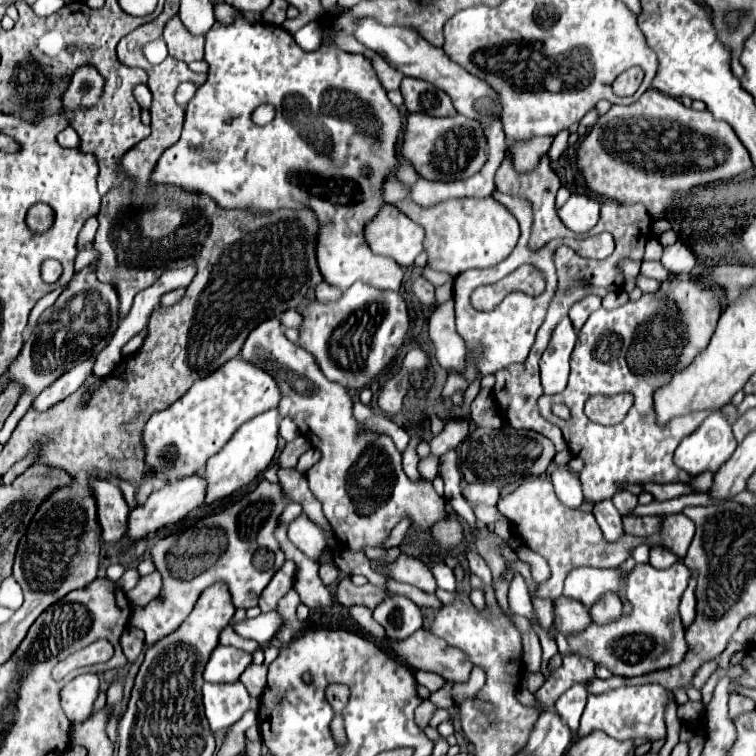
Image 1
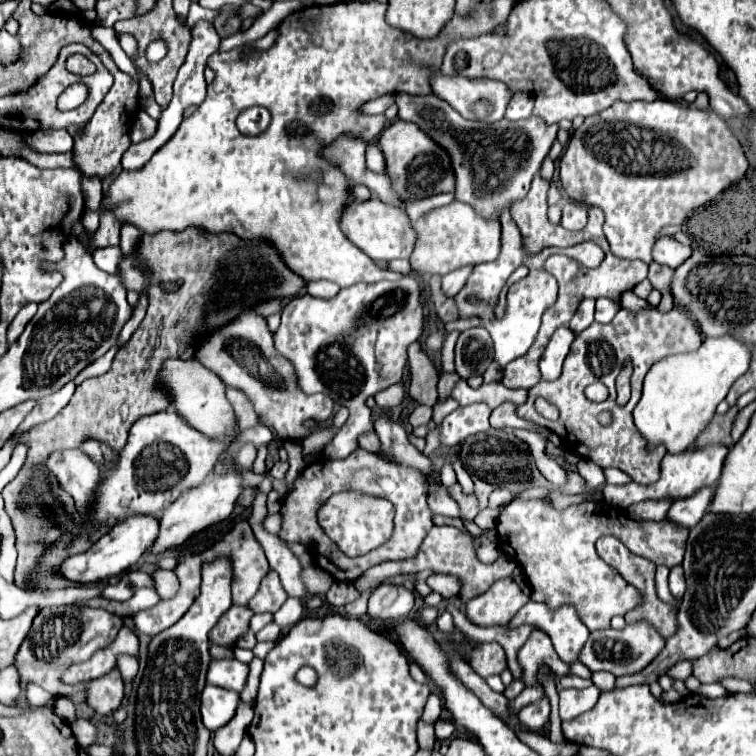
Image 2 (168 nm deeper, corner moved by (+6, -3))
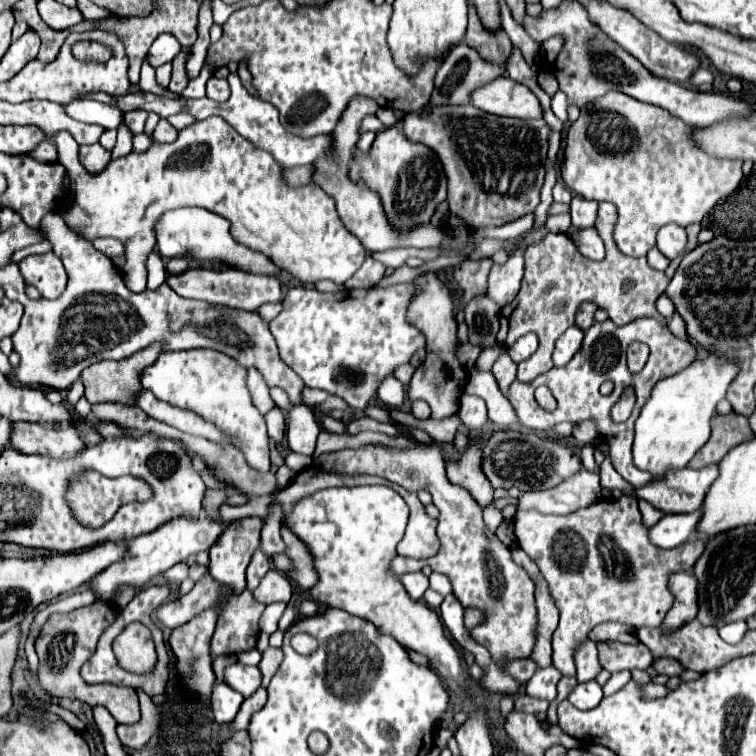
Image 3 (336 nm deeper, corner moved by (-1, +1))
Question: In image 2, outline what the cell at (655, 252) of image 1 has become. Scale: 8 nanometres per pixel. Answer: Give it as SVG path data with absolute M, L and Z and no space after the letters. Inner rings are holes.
M668 99L650 103L614 101L614 105L604 109L604 113L586 117L584 123L574 129L568 149L560 159L560 181L570 199L584 205L596 205L606 213L604 235L616 257L650 263L650 249L662 227L682 225L694 209L710 203L724 189L744 177L746 169L748 161L740 141L722 117L694 107L684 107Z

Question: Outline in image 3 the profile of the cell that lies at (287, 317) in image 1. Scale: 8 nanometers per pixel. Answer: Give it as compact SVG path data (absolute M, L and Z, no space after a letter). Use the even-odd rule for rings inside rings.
M193 267L187 269L181 275L169 275L167 283L181 295L189 299L201 299L211 305L225 305L225 307L237 307L247 311L257 311L265 303L277 303L281 301L281 287L275 277L269 275L255 275L239 269L207 269L207 267Z

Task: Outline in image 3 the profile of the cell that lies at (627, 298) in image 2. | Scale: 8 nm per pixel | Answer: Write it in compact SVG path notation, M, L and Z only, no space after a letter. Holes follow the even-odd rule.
M661 295L661 297L657 297L657 301L655 301L655 309L657 309L657 313L663 315L665 319L671 319L671 313L673 313L675 307L673 307L673 303L671 303L669 297Z

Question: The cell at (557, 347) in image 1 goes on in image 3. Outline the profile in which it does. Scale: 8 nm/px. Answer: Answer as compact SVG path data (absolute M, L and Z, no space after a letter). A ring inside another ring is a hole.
M575 325L569 327L555 343L555 351L553 351L553 363L555 367L563 367L571 361L571 357L579 351L583 341L583 331L577 329Z

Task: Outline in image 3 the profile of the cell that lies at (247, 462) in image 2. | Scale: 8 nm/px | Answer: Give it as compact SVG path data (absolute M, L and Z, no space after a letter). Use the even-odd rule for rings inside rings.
M193 349L193 351L165 351L159 359L141 373L141 385L149 389L157 399L177 405L179 409L193 409L205 421L213 421L223 435L235 441L247 459L247 463L259 471L271 471L269 461L269 437L265 427L265 417L253 407L249 391L245 387L247 371L225 353L213 349Z

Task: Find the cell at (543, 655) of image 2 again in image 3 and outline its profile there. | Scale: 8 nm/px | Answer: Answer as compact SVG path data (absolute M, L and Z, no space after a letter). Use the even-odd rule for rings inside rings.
M635 497L601 499L593 505L573 511L569 515L545 515L535 509L517 509L513 519L513 531L519 547L537 563L545 581L549 583L551 597L559 609L559 627L553 633L553 665L567 677L575 677L573 649L577 641L587 639L587 633L605 621L623 621L635 629L647 625L657 627L663 623L667 611L673 605L673 595L667 589L667 579L675 571L693 569L697 557L703 553L703 539L681 543L673 549L657 549L649 541L649 527L643 525Z

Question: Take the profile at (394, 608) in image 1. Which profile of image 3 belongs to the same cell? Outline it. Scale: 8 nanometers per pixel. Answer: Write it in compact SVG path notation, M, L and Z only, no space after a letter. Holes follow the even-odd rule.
M405 573L405 575L399 577L399 581L403 583L405 591L409 593L409 597L413 601L421 599L423 593L425 593L425 589L429 587L429 579L423 573Z

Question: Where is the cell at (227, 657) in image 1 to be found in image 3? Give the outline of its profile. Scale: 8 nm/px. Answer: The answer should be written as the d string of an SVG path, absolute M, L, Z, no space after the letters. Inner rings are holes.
M233 663L225 669L223 681L229 687L233 687L235 691L239 691L243 697L249 697L261 685L261 673L259 673L257 667L249 667L249 665L243 665L243 663Z

